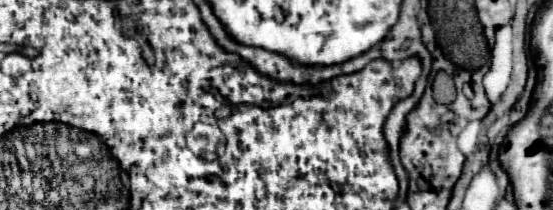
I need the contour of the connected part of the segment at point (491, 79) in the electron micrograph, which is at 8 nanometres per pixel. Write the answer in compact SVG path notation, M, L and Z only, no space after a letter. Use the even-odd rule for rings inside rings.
M510 24L499 28L495 35L495 44L491 51L490 70L483 79L485 91L491 101L497 101L499 95L505 91L505 83L512 72L510 43L512 41L512 27Z

